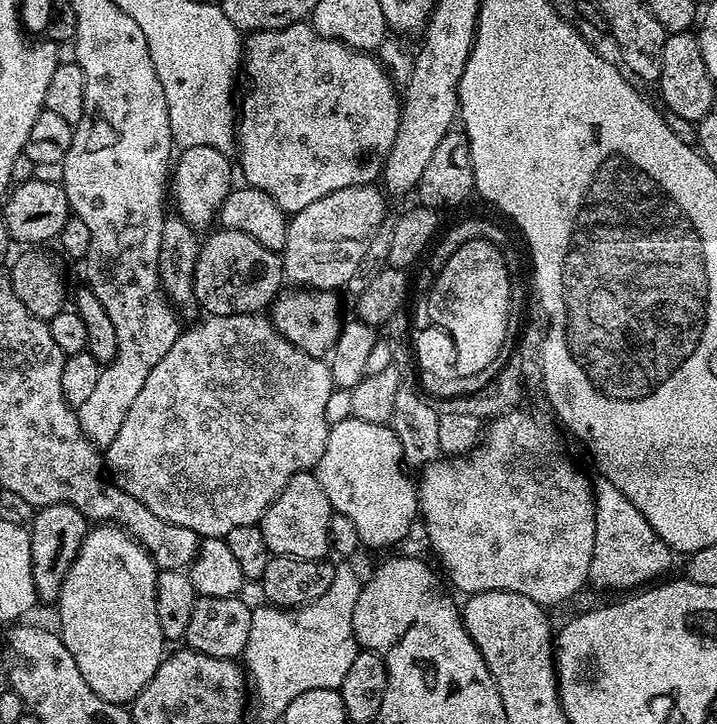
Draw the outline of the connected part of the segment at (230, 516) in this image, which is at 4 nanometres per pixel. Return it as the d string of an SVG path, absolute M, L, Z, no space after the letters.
M205 315L203 319L201 324L196 324L193 328L185 327L174 342L174 346L170 346L166 358L162 358L162 362L158 362L158 366L150 370L150 378L146 378L146 383L142 386L138 398L134 398L134 403L130 405L130 410L126 413L126 419L122 421L122 430L118 430L114 442L110 442L106 450L106 472L111 483L126 490L126 494L130 494L131 497L138 498L138 502L142 502L142 506L158 514L158 518L174 526L186 526L186 530L194 530L201 538L209 536L227 538L230 530L238 526L259 525L270 502L274 502L274 498L282 494L282 490L294 478L294 474L315 469L316 463L322 458L322 450L326 450L326 438L330 427L328 403L332 400L334 385L327 359L311 356L298 350L298 346L289 342L272 325L267 315Z

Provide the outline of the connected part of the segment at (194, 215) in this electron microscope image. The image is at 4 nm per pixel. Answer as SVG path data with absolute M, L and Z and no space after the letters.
M190 146L175 157L170 172L170 200L176 203L175 215L184 219L192 228L203 230L211 220L213 223L219 217L222 202L234 187L234 164L228 159L229 153L214 150L214 146Z

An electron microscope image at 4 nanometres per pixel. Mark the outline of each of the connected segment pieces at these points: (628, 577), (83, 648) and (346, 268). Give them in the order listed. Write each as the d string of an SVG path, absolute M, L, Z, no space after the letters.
M597 479L594 484L596 497L596 529L594 530L594 558L590 558L589 581L600 588L613 588L623 593L653 583L672 564L672 549L654 534L650 522L642 518L638 506L618 490L609 480Z
M100 524L89 527L78 550L75 562L70 566L62 582L58 607L60 607L60 641L74 654L86 686L111 704L131 705L136 695L154 678L158 666L166 655L166 641L162 626L158 626L158 602L156 601L157 566L147 550L135 538L116 527Z
M371 183L339 188L289 219L282 253L284 278L289 285L300 290L340 290L355 278L360 259L384 220L386 196L376 187Z

